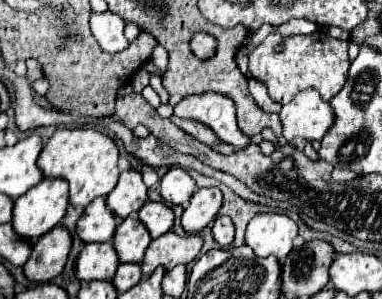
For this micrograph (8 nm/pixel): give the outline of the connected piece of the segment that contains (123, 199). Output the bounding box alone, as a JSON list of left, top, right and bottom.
[105,170,147,218]

